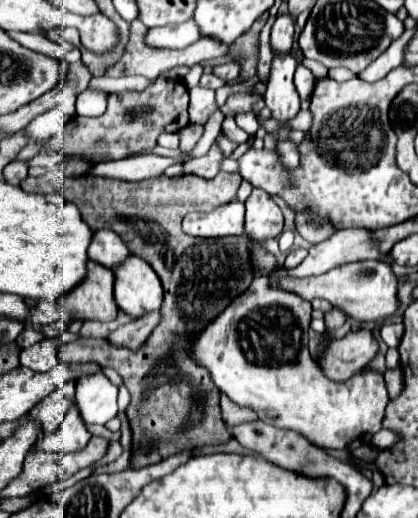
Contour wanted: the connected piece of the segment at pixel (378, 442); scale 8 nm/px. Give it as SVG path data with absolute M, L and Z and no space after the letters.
M378 430L374 436L372 436L372 444L380 450L386 450L390 448L392 444L398 442L398 436L392 432L392 430Z

